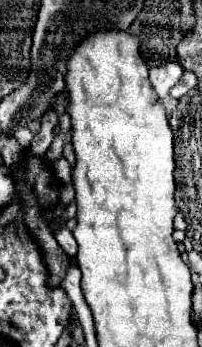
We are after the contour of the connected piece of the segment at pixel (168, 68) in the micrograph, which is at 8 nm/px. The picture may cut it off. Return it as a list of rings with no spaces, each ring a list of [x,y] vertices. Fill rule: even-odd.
[[[168,61],[160,67],[150,69],[150,83],[160,99],[164,99],[168,95],[168,91],[172,89],[172,85],[176,85],[180,81],[182,71],[184,69],[176,61]]]

